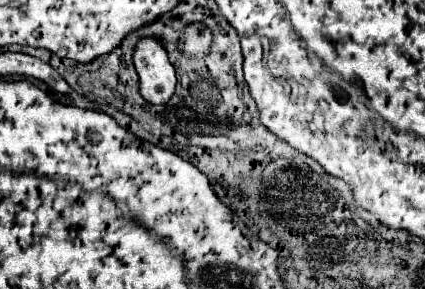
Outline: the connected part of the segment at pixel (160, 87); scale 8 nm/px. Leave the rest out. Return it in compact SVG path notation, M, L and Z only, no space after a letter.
M141 40L133 54L139 74L139 94L149 104L165 104L175 92L175 68L167 60L167 52L159 42Z

